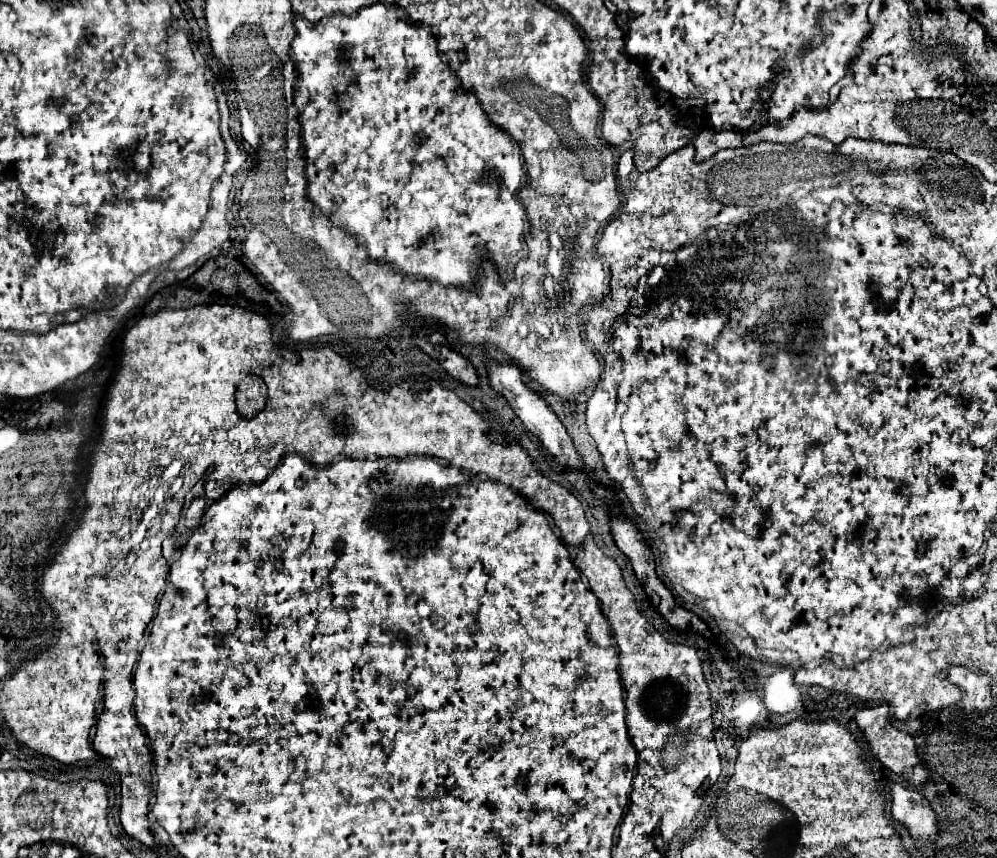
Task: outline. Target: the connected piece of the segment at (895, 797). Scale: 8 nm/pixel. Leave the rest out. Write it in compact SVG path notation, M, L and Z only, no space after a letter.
M890 783L890 797L894 821L902 823L908 829L910 837L934 841L938 831L938 819L924 795L904 787L902 783Z

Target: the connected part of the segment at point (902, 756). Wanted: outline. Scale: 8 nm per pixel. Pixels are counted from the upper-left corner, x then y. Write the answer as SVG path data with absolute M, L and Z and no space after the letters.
M878 705L878 707L870 707L870 709L860 709L855 714L856 725L864 735L864 741L870 745L872 755L890 771L894 771L896 775L902 775L906 781L910 783L922 783L928 773L918 767L920 759L918 759L918 751L914 745L914 739L908 733L898 731L896 727L892 727L890 723L890 709L888 705Z

